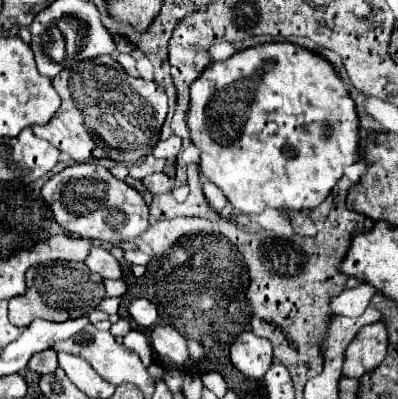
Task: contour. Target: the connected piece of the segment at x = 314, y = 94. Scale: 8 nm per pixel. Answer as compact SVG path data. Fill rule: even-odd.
M264 42L252 48L244 48L238 54L230 56L222 62L212 62L208 68L190 84L190 110L188 110L188 128L192 134L194 146L200 150L200 172L204 178L208 178L212 184L216 184L228 202L232 204L236 214L262 214L266 208L278 208L278 210L310 210L316 208L326 200L334 184L342 178L342 170L348 164L360 162L364 158L364 152L358 144L358 114L356 104L350 98L350 90L344 84L344 80L336 74L334 66L324 60L320 54L306 50L302 46L290 44L290 42Z

